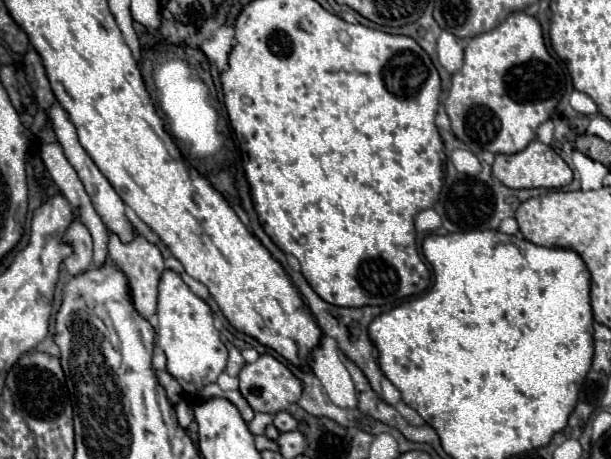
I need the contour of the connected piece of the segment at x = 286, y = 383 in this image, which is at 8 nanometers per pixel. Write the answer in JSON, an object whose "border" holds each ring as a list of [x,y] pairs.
{"border":[[[262,354],[256,362],[246,364],[240,370],[240,394],[246,398],[246,402],[252,406],[254,412],[266,412],[276,414],[280,410],[286,410],[290,404],[298,402],[302,396],[302,382],[292,374],[292,370],[276,360],[272,354]]]}

